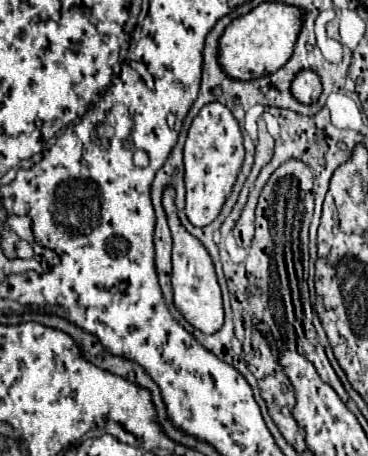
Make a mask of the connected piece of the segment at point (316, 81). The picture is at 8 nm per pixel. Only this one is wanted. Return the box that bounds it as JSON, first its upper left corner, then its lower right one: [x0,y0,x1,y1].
[291,68,323,106]

